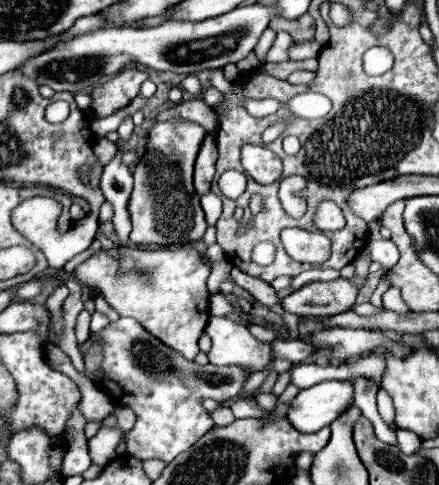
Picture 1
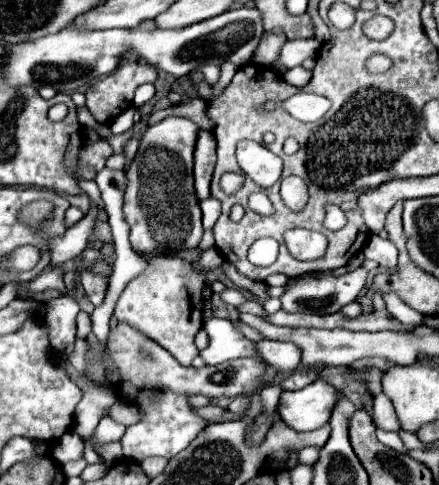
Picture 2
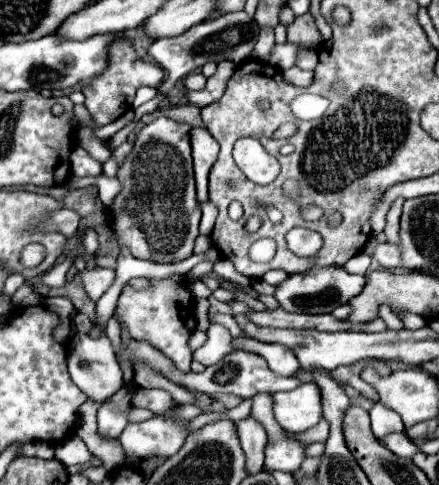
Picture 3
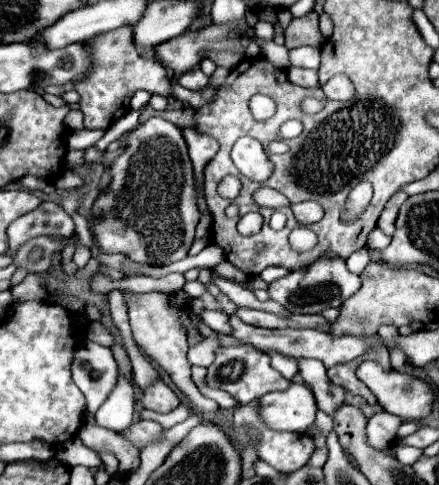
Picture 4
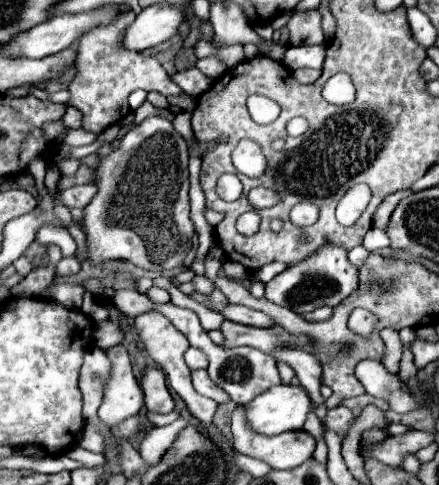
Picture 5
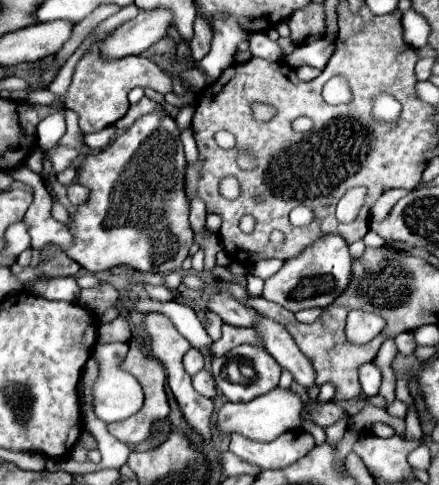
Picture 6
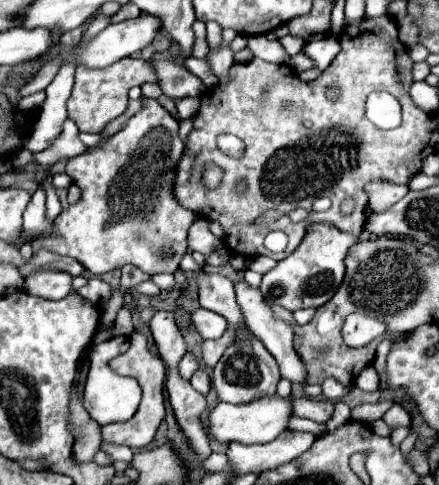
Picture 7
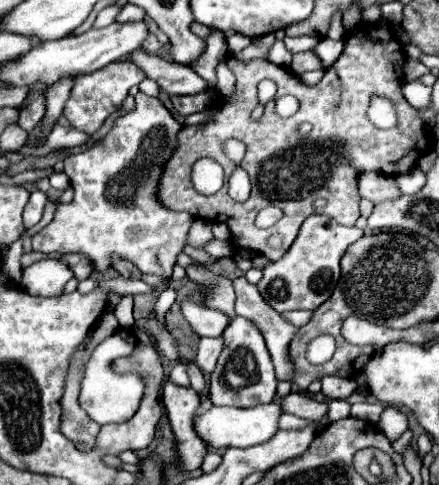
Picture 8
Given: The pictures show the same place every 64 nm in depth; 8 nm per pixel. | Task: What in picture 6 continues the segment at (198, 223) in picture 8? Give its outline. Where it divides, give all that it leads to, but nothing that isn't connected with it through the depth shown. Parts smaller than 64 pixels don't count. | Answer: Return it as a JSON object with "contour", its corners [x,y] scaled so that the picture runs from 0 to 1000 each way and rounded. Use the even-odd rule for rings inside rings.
{"contour":[[[446,482],[442,495],[446,495],[451,507],[465,511],[465,520],[469,520],[469,548],[465,548],[465,557],[469,557],[469,561],[487,557],[487,548],[492,548],[492,524],[506,515],[506,499],[501,499],[501,491],[497,491],[492,482],[483,482],[478,495],[474,495],[474,487],[469,487],[469,495],[465,495],[460,482]]]}

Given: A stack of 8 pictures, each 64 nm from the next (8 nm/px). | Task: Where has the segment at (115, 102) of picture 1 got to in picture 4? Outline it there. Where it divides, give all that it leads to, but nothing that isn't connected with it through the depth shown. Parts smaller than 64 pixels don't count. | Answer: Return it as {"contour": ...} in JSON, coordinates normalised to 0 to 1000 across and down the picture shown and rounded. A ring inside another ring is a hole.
{"contour":[[[278,54],[269,62],[228,70],[210,82],[200,82],[210,95],[210,144],[200,148],[200,157],[182,169],[173,169],[173,186],[187,198],[182,202],[182,223],[191,231],[191,260],[214,268],[214,264],[246,264],[255,260],[269,243],[278,243],[282,235],[292,235],[296,227],[296,202],[305,198],[310,186],[328,181],[346,194],[369,194],[369,198],[387,198],[396,194],[396,202],[428,210],[437,223],[460,223],[465,214],[474,214],[478,206],[487,206],[492,190],[501,186],[501,173],[510,173],[510,165],[519,161],[519,140],[497,136],[492,148],[478,157],[478,169],[469,181],[460,186],[424,186],[405,173],[396,173],[392,165],[383,165],[378,157],[378,140],[342,120],[323,120],[314,115],[305,87],[301,87],[301,58],[296,54]]]}

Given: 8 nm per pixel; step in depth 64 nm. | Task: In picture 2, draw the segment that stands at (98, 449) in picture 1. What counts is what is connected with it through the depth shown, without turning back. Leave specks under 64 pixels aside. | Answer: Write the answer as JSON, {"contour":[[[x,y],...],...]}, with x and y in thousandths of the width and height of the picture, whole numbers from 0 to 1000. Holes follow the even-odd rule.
{"contour":[[[237,858],[219,882],[219,895],[214,895],[214,911],[223,920],[237,920],[237,915],[251,915],[251,911],[273,911],[273,903],[282,899],[282,878],[260,870],[251,858]]]}

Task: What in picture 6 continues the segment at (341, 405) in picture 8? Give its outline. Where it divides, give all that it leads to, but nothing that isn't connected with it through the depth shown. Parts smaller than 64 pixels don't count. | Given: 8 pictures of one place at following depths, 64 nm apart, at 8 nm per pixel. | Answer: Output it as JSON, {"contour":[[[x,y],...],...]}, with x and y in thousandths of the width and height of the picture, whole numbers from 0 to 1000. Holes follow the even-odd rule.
{"contour":[[[788,852],[784,858],[761,876],[754,876],[740,882],[743,893],[743,911],[752,915],[752,920],[765,920],[790,887],[790,872],[797,858]]]}

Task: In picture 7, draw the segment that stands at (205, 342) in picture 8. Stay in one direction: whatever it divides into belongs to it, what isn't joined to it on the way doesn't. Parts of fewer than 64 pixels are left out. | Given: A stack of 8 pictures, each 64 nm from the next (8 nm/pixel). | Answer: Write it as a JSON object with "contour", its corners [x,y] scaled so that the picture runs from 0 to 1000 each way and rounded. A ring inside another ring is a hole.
{"contour":[[[515,680],[510,689],[506,689],[506,697],[497,697],[497,701],[465,701],[460,705],[460,742],[465,742],[465,751],[474,751],[478,759],[501,742],[501,734],[510,730],[510,722],[528,709],[538,701],[538,685],[533,680]]]}

